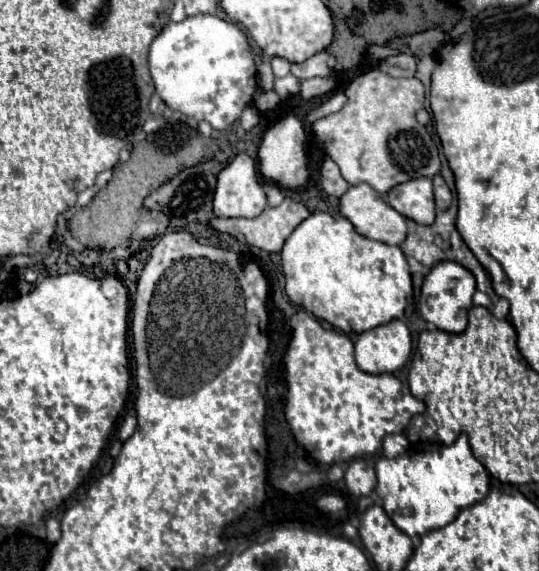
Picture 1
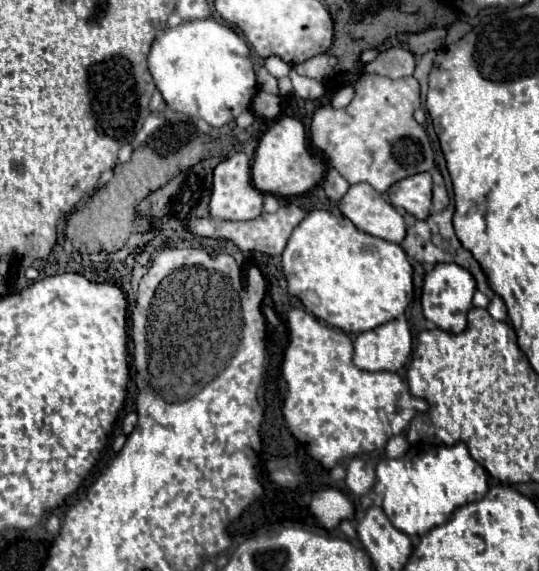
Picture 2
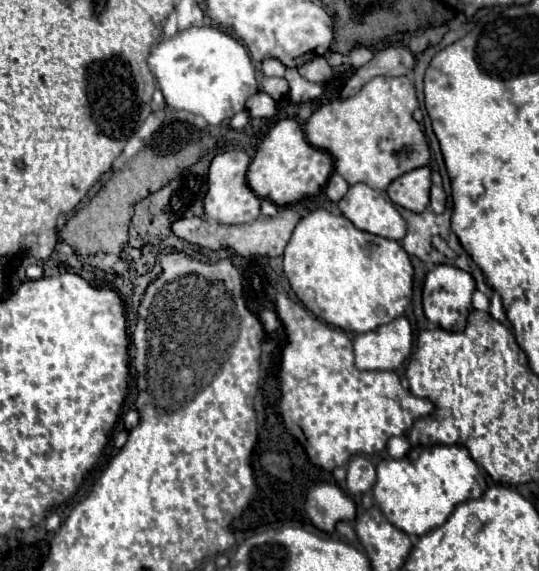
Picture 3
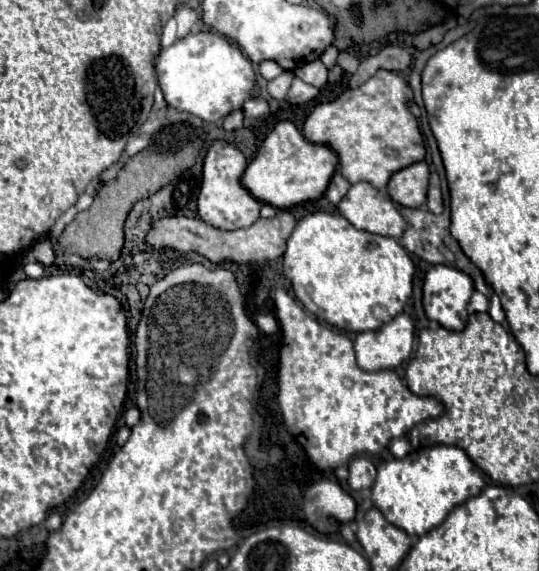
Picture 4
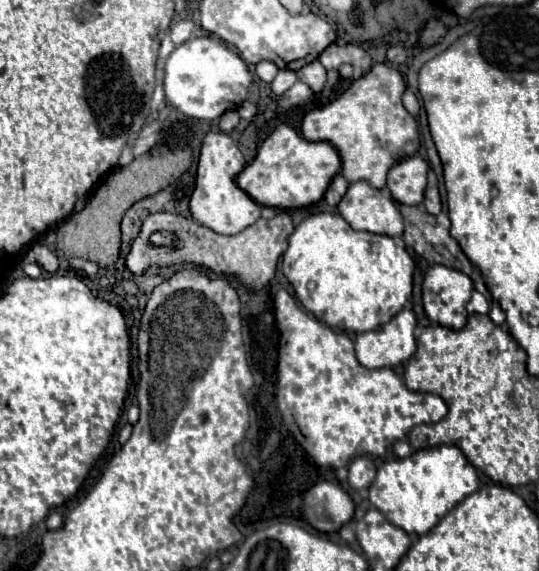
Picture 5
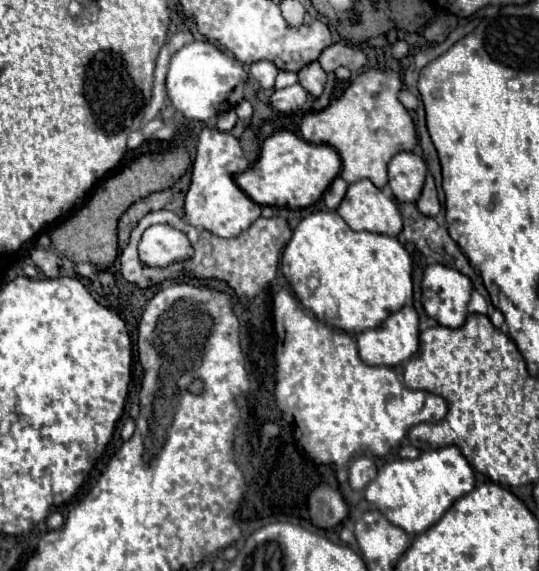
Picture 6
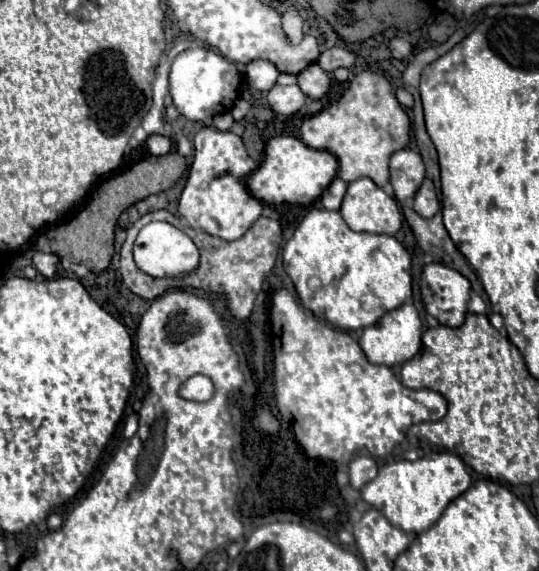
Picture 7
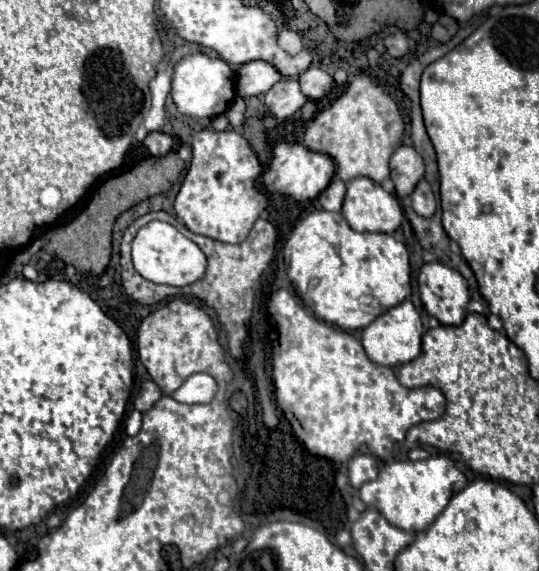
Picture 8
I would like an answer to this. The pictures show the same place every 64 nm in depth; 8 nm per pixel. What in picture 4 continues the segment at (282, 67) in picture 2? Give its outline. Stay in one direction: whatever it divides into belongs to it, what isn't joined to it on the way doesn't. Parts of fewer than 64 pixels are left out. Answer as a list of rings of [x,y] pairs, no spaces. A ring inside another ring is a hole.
[[[268,60],[268,62],[260,62],[260,64],[258,64],[258,72],[260,72],[266,80],[272,80],[272,78],[276,78],[276,76],[282,72],[282,68],[280,68],[276,62]]]

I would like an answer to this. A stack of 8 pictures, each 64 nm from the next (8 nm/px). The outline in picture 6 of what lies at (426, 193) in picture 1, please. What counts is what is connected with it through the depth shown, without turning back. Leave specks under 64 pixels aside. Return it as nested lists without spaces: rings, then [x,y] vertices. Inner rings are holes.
[[[400,152],[388,164],[390,188],[398,202],[416,202],[426,178],[426,162],[414,152]]]

